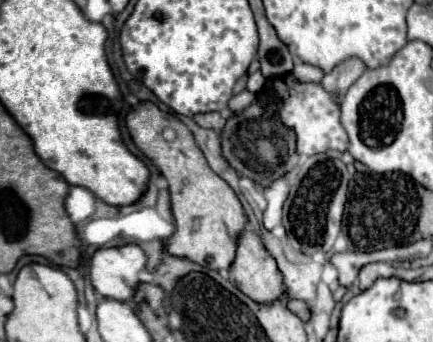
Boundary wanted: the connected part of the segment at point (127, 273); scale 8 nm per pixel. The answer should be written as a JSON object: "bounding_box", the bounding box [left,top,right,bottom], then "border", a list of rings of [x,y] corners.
{"bounding_box":[90,245,146,301],"border":[[[138,245],[100,249],[90,261],[90,281],[104,299],[130,301],[144,269],[146,255]]]}

